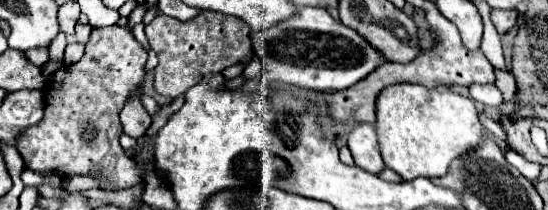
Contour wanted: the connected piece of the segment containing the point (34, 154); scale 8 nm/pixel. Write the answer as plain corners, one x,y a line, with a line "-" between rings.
109,25
99,27
91,31
91,39
85,47
85,55
81,61
61,67
47,83
45,83
45,117
39,125
33,125
31,129
25,129
21,133
21,139
17,143
17,149
25,161
25,165
33,171
55,171
59,175
95,175
105,177
107,183
103,189
127,189
141,181
145,181
145,175
155,171
155,161
149,163
137,163
131,157
125,157
119,145
119,111
127,99
127,95
141,83
147,61
145,47
133,37
133,33
127,27
121,25

